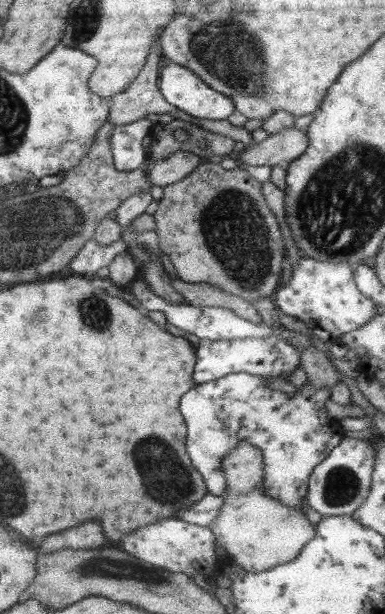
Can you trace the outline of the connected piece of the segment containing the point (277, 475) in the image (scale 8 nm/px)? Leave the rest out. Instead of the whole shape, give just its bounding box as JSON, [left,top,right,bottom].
[181,372,345,509]

